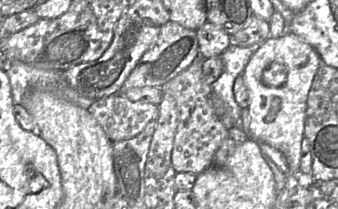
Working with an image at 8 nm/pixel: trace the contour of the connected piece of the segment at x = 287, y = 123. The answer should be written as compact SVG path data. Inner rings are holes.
M287 30L279 38L267 38L253 53L244 68L243 79L248 89L250 139L259 139L281 151L288 163L290 173L300 171L301 142L305 137L307 100L313 80L322 60L317 51L294 33ZM272 63L284 64L287 79L280 87L263 83L262 73Z

